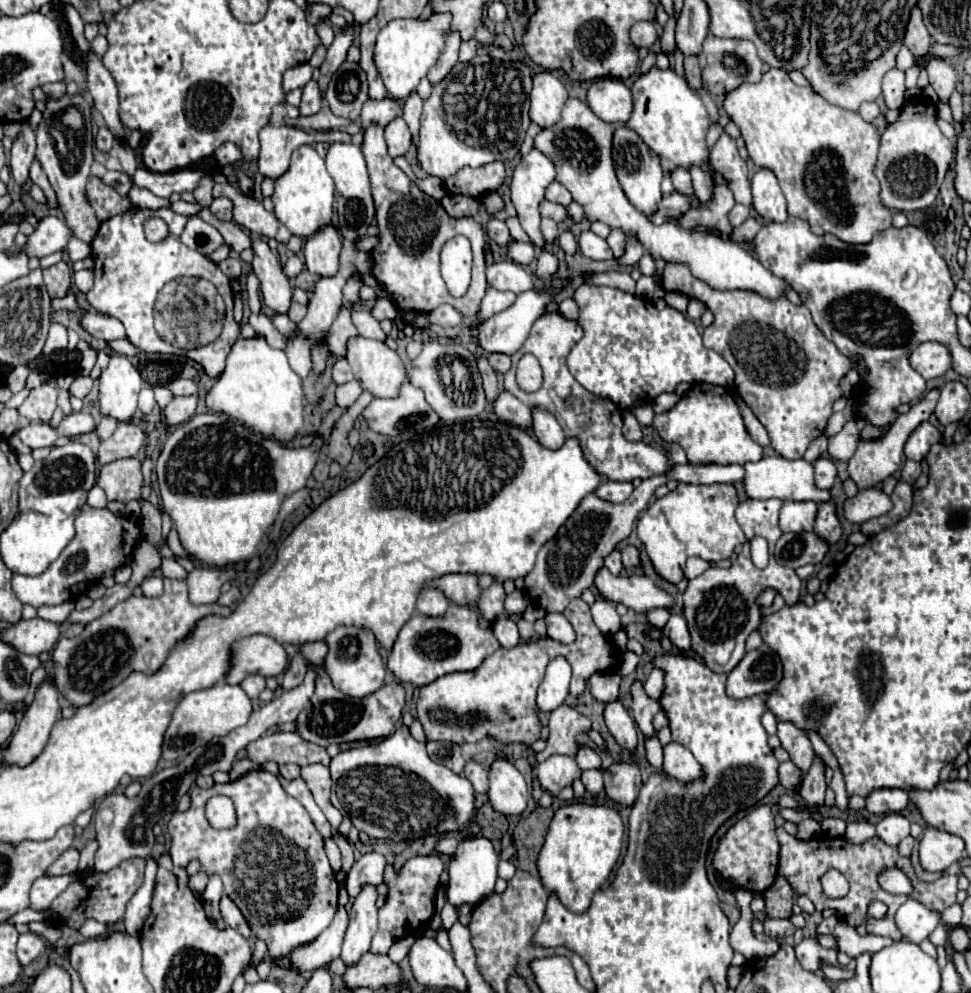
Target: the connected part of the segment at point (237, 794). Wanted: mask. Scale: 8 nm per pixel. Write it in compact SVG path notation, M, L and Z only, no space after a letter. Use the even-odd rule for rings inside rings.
M253 770L243 778L239 778L237 782L229 782L223 786L215 784L209 790L193 786L189 796L191 796L189 810L175 812L173 818L169 820L169 834L171 834L169 854L173 858L173 864L185 868L191 858L199 858L203 872L219 874L227 896L239 906L253 934L267 942L269 956L287 958L291 948L315 940L335 916L339 884L325 856L323 836L317 832L307 810L283 790L277 776L265 770ZM213 796L227 796L233 800L237 812L237 824L233 828L217 830L207 822L205 806L207 800Z

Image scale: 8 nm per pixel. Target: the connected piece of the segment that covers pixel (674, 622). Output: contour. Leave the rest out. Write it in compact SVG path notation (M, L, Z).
M671 614L669 622L665 624L665 628L661 630L671 642L673 646L677 646L679 650L691 650L691 636L687 630L687 622L683 618L683 614Z

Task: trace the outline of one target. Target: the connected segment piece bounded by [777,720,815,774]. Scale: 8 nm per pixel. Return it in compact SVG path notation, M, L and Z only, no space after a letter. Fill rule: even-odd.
M777 720L777 736L781 740L781 746L789 752L791 760L803 770L803 774L809 770L811 762L813 762L813 746L807 738L807 732L797 728L795 724Z

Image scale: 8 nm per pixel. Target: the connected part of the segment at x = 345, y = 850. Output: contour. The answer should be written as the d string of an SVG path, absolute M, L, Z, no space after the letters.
M333 836L333 838L335 838L335 842L337 842L339 850L341 850L341 858L343 858L345 874L349 874L349 870L351 870L351 866L353 866L353 846L351 846L351 842L343 840L341 836Z

